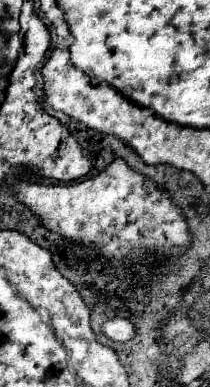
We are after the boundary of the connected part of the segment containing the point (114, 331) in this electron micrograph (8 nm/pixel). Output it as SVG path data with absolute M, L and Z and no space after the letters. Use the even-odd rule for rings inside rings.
M112 318L102 324L102 334L114 342L126 342L134 336L134 326L124 318Z

